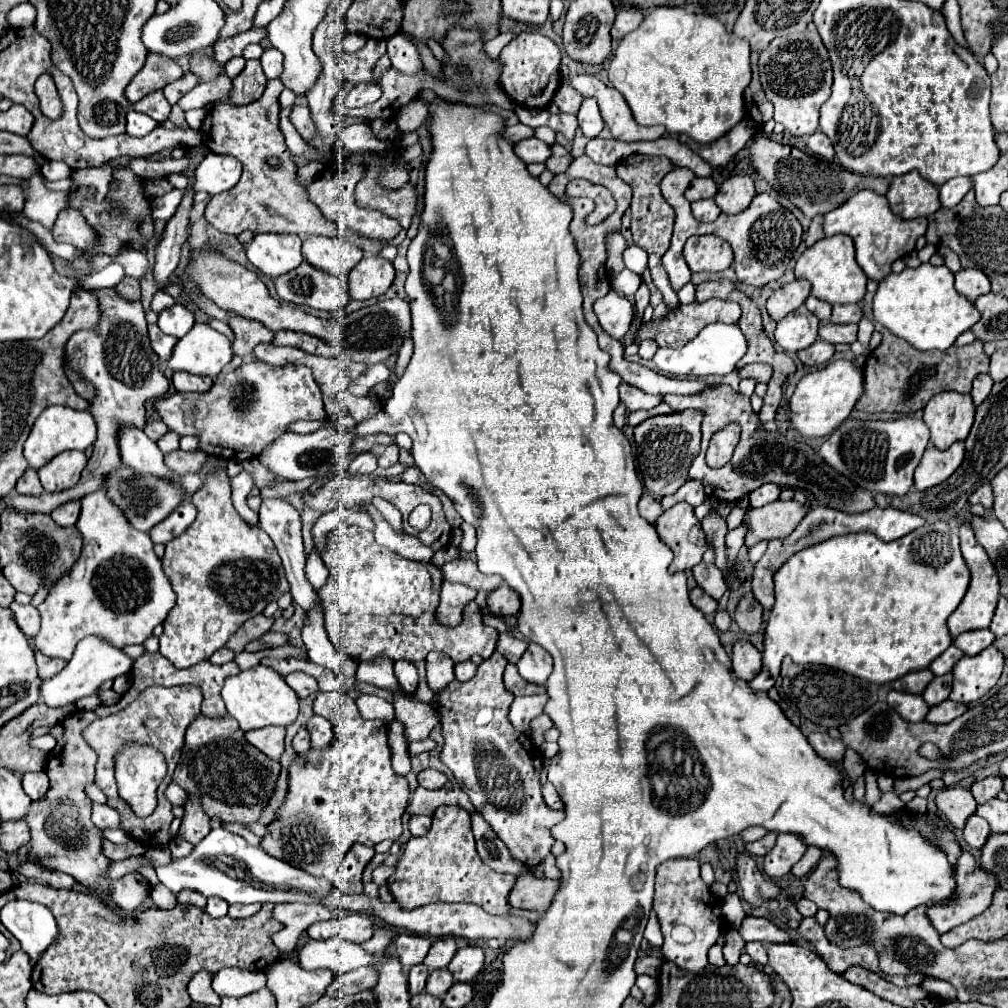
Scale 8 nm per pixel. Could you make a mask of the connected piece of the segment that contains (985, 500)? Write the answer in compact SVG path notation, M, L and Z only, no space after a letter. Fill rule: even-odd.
M981 485L981 487L969 497L969 505L975 505L975 503L981 503L987 511L991 511L991 505L993 505L991 485Z

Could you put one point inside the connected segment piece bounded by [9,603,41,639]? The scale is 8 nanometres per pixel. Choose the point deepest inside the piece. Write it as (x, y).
(27, 617)

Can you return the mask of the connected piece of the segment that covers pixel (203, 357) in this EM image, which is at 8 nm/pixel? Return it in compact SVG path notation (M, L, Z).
M195 325L177 341L173 355L165 365L171 371L209 375L213 379L231 361L231 357L231 341L223 333L211 329L209 325Z

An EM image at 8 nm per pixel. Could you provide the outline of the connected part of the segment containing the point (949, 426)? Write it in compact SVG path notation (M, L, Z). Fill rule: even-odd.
M957 391L937 393L923 409L923 421L931 431L931 443L935 447L949 449L955 441L965 441L975 417L975 405L971 395Z

